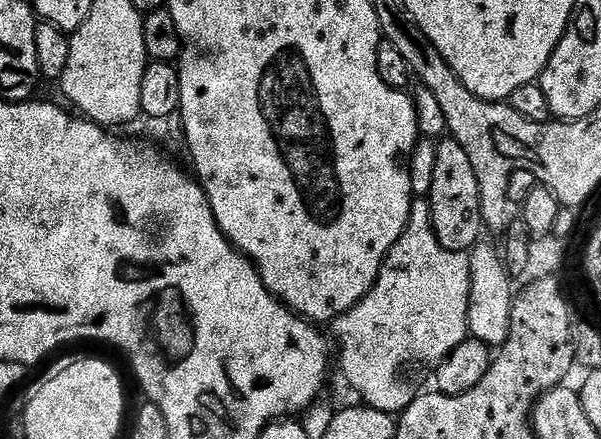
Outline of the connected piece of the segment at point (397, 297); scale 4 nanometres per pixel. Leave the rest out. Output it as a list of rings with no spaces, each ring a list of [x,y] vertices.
[[[426,198],[415,199],[412,210],[408,214],[408,222],[404,226],[404,234],[400,234],[400,238],[392,246],[392,250],[384,258],[380,274],[376,278],[376,282],[372,286],[372,290],[368,290],[368,294],[364,298],[360,298],[360,302],[356,302],[356,306],[352,306],[352,310],[348,310],[342,316],[337,316],[332,322],[334,328],[334,336],[338,339],[338,348],[336,344],[336,368],[342,371],[344,379],[350,383],[350,388],[359,396],[361,403],[367,408],[375,408],[381,412],[389,412],[391,414],[401,414],[409,404],[414,400],[416,389],[401,376],[401,372],[405,370],[409,364],[430,364],[436,366],[448,354],[452,354],[452,350],[456,350],[456,346],[460,346],[460,342],[464,342],[470,336],[470,327],[468,326],[468,298],[470,297],[470,257],[465,252],[453,252],[452,250],[444,250],[444,246],[440,246],[440,242],[434,233],[432,226],[432,214],[430,213],[430,202]]]

